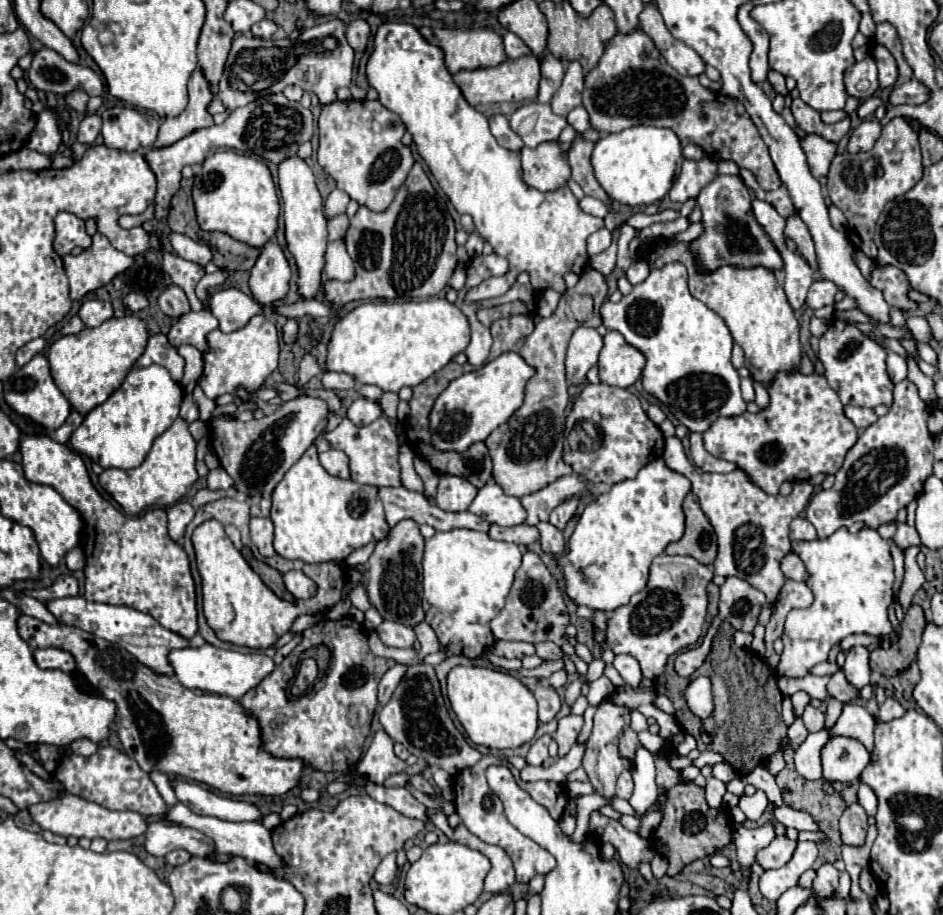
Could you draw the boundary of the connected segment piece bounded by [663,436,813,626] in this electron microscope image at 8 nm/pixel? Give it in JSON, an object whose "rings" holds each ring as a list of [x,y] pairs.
{"rings":[[[677,436],[665,438],[663,460],[671,470],[691,480],[693,494],[699,498],[699,504],[717,534],[719,554],[713,564],[715,574],[737,576],[767,596],[767,602],[759,614],[759,622],[765,626],[771,618],[771,610],[777,600],[777,594],[785,582],[779,562],[785,554],[791,552],[789,524],[793,518],[797,518],[805,510],[813,494],[813,484],[795,482],[793,492],[789,496],[769,496],[761,488],[751,484],[745,472],[741,472],[739,468],[729,474],[707,474],[707,472],[697,470],[687,460],[683,452],[683,444]]]}

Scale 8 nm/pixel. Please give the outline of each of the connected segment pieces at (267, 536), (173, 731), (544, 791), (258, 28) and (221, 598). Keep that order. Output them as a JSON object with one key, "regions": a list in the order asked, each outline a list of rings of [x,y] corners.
{"regions":[[[[251,518],[251,540],[261,556],[273,556],[273,522],[269,518]]],[[[19,616],[19,634],[21,638],[33,648],[61,648],[75,656],[79,672],[85,674],[85,678],[99,690],[103,698],[109,698],[117,704],[117,734],[125,748],[125,754],[133,758],[141,770],[145,772],[165,772],[173,776],[181,776],[185,780],[207,784],[209,788],[215,788],[219,792],[227,794],[259,794],[259,796],[279,796],[287,794],[291,788],[299,786],[303,780],[303,774],[307,770],[307,762],[299,758],[277,758],[269,754],[263,748],[261,728],[257,718],[245,712],[245,708],[229,696],[219,694],[193,694],[189,688],[181,686],[171,676],[159,676],[153,674],[147,666],[139,664],[129,652],[125,654],[125,676],[123,676],[123,648],[107,642],[103,638],[97,638],[95,634],[83,632],[75,626],[67,624],[55,624],[49,626],[37,618]]],[[[511,766],[511,772],[515,774],[515,780],[521,784],[521,788],[525,792],[529,792],[533,800],[543,804],[553,818],[563,816],[563,810],[565,810],[565,806],[569,802],[565,786],[561,786],[557,782],[523,782],[521,776],[519,776],[519,770],[515,766]]],[[[267,18],[251,26],[251,32],[253,32],[253,36],[259,36],[259,38],[271,38],[275,30],[277,30],[277,24],[275,24],[273,20],[267,20]]],[[[207,520],[193,532],[193,546],[197,556],[197,570],[203,584],[203,612],[207,624],[215,630],[217,638],[247,648],[267,650],[273,646],[301,614],[327,612],[341,600],[343,586],[347,582],[345,566],[337,562],[315,564],[315,574],[319,574],[319,592],[309,600],[287,602],[279,598],[247,564],[241,552],[229,542],[221,522]]]]}

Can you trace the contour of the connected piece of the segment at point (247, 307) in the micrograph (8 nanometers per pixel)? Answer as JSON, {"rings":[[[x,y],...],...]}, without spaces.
{"rings":[[[235,288],[215,292],[211,296],[209,310],[219,320],[221,332],[235,332],[243,328],[255,314],[263,312],[263,308],[253,298]]]}

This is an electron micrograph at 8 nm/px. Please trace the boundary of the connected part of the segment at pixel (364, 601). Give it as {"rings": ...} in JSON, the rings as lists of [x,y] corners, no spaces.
{"rings":[[[357,584],[351,592],[349,592],[349,600],[351,600],[351,604],[355,606],[355,608],[359,608],[359,610],[369,610],[371,608],[371,602],[369,602],[369,598],[367,598],[367,592],[365,592],[365,586],[363,584]]]}

